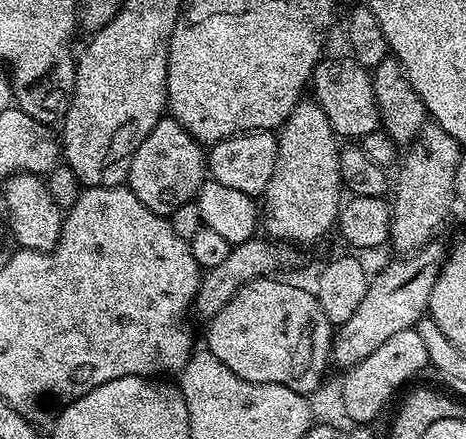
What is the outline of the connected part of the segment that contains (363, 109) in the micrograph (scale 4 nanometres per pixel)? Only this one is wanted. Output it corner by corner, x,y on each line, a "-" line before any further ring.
323,58
314,67
312,76
312,98
324,109
324,117
328,117
328,125
343,140
361,141
368,133
379,130
378,106
374,96
374,80
371,72
361,67
355,59

